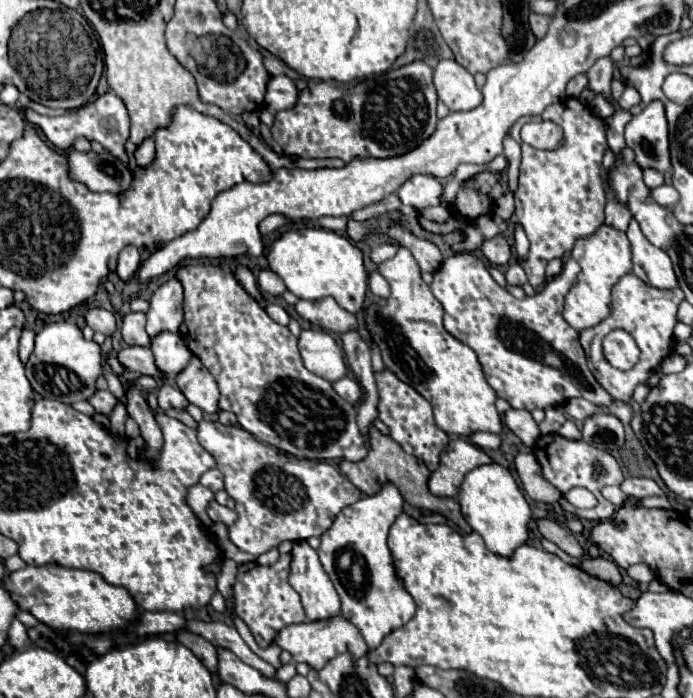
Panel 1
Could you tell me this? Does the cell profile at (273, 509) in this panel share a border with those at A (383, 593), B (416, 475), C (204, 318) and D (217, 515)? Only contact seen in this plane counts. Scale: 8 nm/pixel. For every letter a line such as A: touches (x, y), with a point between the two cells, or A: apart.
A: touches (338, 513)
B: touches (349, 479)
C: touches (280, 449)
D: touches (236, 519)

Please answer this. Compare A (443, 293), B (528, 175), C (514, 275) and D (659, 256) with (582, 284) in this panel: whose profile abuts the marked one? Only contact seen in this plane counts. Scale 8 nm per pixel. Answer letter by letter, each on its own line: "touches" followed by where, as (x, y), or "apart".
A: touches (567, 292)
B: touches (583, 236)
C: apart
D: touches (630, 250)

